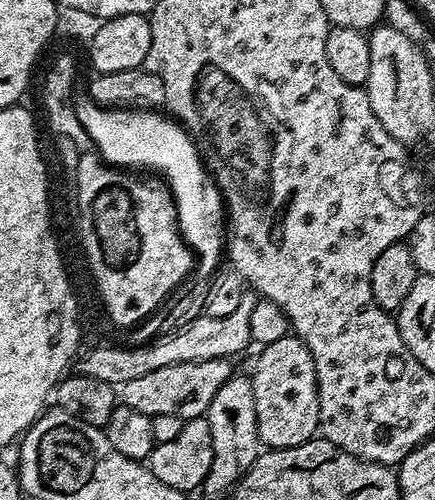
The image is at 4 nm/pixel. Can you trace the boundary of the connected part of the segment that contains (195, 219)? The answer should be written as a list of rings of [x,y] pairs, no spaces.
[[[89,98],[83,100],[76,103],[76,114],[102,159],[115,166],[153,170],[164,178],[174,196],[179,221],[194,227],[185,229],[184,239],[196,257],[196,272],[205,278],[213,277],[219,267],[218,259],[224,256],[224,201],[217,184],[208,175],[193,140],[173,119],[158,116],[162,114],[157,111],[111,110],[99,108]]]

